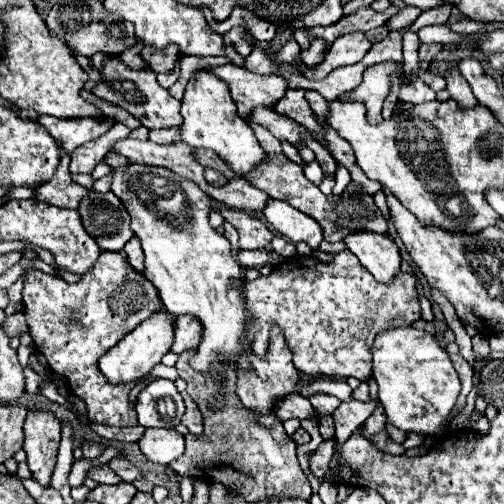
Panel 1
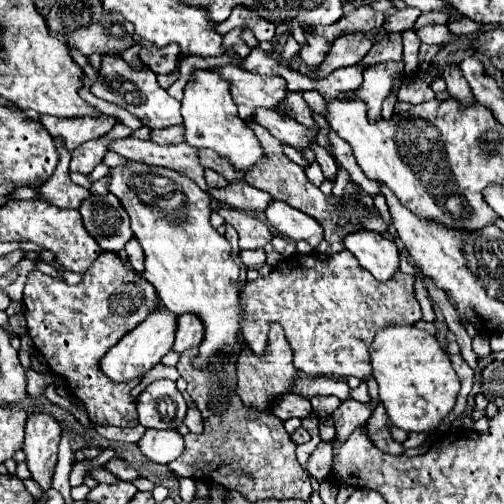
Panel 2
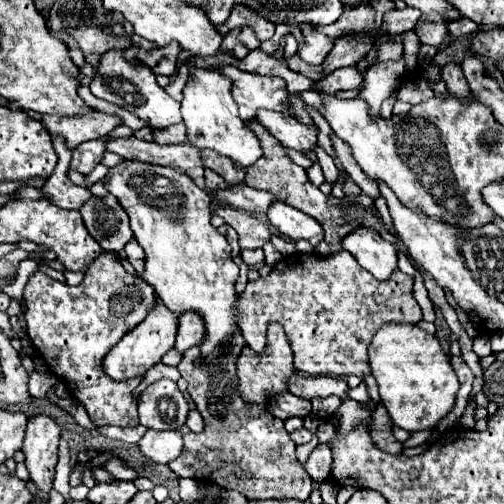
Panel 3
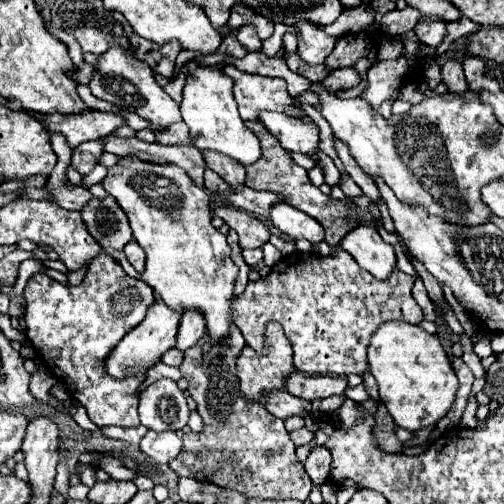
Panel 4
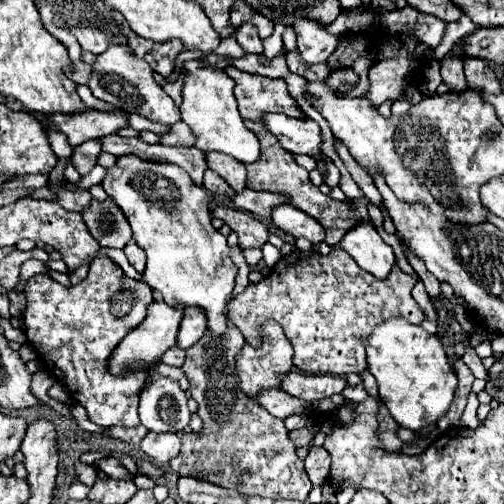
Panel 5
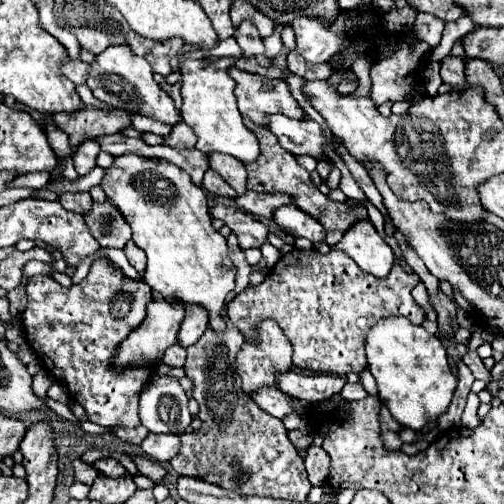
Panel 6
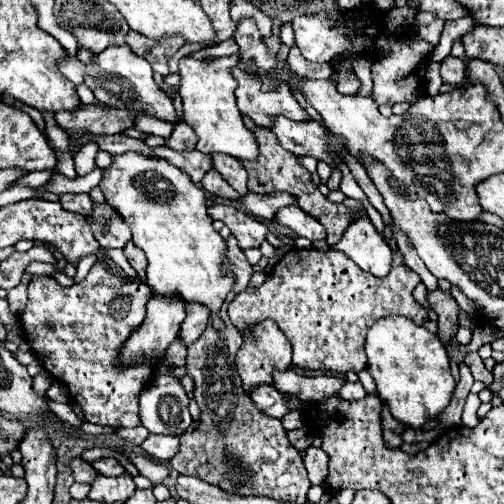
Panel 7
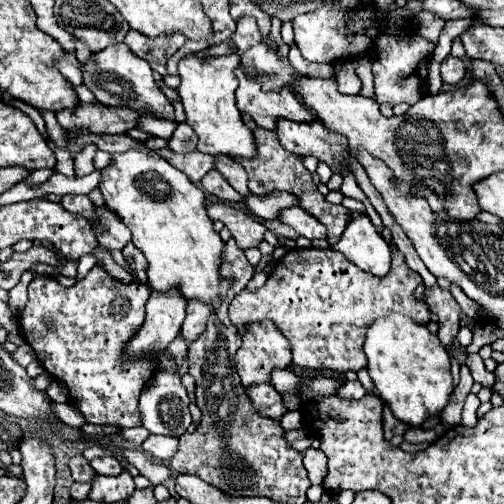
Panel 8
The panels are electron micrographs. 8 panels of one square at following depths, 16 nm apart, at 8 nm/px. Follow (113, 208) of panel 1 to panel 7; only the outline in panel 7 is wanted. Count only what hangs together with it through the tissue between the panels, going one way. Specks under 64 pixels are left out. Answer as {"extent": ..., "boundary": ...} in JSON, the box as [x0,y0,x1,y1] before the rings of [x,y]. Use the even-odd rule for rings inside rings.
{"extent":[88,204,130,248],"boundary":[[[108,204],[94,206],[88,224],[102,248],[124,248],[126,242],[130,240],[130,228],[124,224],[118,212],[112,210]]]}

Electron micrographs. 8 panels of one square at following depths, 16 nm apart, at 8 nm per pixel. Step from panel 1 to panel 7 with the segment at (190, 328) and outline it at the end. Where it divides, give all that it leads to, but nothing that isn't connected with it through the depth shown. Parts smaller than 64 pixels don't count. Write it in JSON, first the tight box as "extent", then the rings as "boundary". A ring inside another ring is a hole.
{"extent":[180,304,210,344],"boundary":[[[186,304],[186,306],[188,306],[188,314],[184,318],[180,338],[186,344],[192,344],[206,330],[206,324],[208,324],[210,316],[208,316],[208,308],[204,308],[204,304]]]}

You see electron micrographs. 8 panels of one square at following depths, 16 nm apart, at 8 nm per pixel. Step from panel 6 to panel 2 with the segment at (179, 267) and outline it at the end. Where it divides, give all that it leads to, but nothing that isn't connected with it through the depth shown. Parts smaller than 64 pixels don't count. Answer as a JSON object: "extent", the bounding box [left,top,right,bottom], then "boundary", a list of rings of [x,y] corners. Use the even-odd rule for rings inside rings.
{"extent":[108,162,240,368],"boundary":[[[126,162],[122,166],[110,168],[110,184],[108,192],[112,192],[124,210],[130,216],[132,232],[146,254],[146,270],[142,272],[142,278],[148,280],[156,292],[162,304],[172,310],[174,314],[192,312],[202,318],[204,322],[204,340],[200,344],[200,354],[192,360],[196,368],[204,368],[210,358],[214,356],[214,350],[220,350],[224,356],[230,356],[236,348],[236,336],[240,336],[240,292],[236,292],[236,280],[240,274],[238,264],[234,262],[230,254],[228,240],[218,234],[216,228],[210,226],[210,196],[208,192],[200,190],[190,178],[178,174],[176,170],[162,168],[162,166],[148,166],[142,162]],[[176,194],[182,194],[180,208],[170,206],[170,198]]]}

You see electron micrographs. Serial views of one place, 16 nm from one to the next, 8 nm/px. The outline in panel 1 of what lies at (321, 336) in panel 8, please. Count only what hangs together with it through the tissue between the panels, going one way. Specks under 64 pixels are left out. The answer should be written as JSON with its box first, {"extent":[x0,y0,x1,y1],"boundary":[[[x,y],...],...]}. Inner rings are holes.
{"extent":[244,250,420,378],"boundary":[[[348,250],[334,254],[332,262],[294,254],[274,266],[268,276],[246,282],[244,296],[252,312],[252,352],[264,356],[272,324],[284,330],[294,354],[294,366],[306,378],[358,378],[372,376],[372,342],[378,332],[420,320],[416,276],[396,276],[392,284],[374,280]]]}

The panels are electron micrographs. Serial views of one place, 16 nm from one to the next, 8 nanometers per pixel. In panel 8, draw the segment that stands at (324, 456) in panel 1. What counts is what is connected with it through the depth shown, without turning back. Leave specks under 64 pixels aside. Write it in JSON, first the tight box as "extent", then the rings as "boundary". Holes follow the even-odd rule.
{"extent":[304,450,324,484],"boundary":[[[306,450],[304,452],[304,468],[308,470],[308,476],[314,484],[322,484],[324,480],[324,452],[318,452],[318,450]]]}

